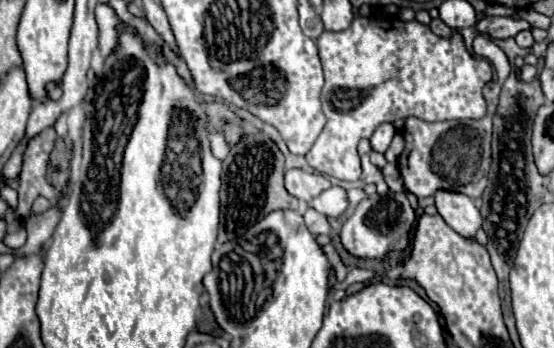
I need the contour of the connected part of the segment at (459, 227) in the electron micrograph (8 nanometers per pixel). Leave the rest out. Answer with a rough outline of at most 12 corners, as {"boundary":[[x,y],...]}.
{"boundary":[[438,191],[436,209],[462,237],[476,239],[482,215],[462,193]]}

